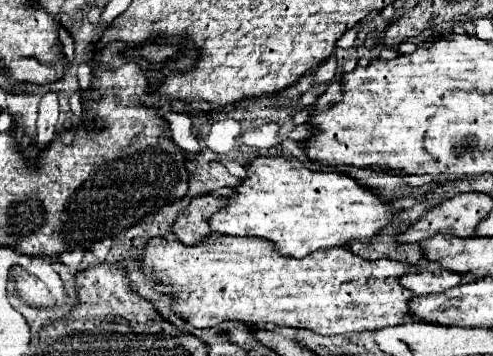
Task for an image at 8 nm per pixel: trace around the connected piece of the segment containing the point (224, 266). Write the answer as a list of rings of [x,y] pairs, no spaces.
[[[211,235],[199,245],[183,245],[175,239],[151,239],[143,253],[143,269],[155,273],[163,285],[173,287],[175,313],[195,327],[213,327],[221,321],[233,319],[253,325],[285,325],[297,329],[309,329],[319,335],[361,333],[377,331],[387,325],[399,325],[411,321],[409,291],[399,283],[407,269],[415,269],[411,263],[393,259],[361,259],[345,247],[333,247],[327,251],[315,251],[305,259],[291,259],[279,255],[265,239],[243,239],[229,235]]]

